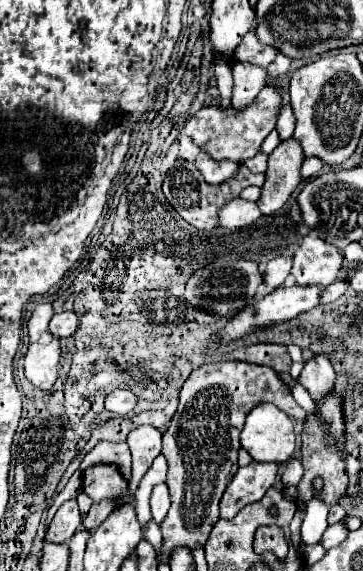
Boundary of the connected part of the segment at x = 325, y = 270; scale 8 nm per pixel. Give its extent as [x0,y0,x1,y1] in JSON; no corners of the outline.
[291,236,343,286]

